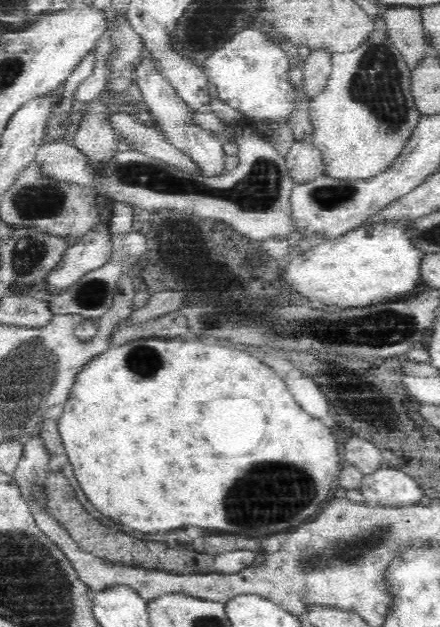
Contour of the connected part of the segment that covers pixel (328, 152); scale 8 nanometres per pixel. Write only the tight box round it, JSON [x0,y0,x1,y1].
[309,29,420,179]

